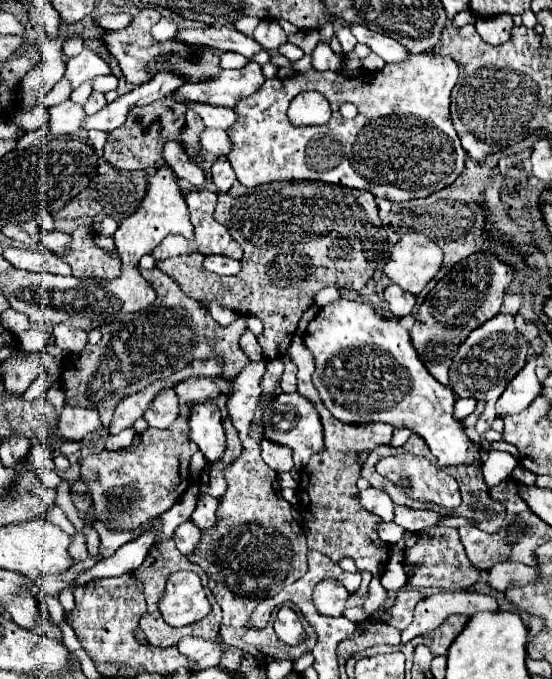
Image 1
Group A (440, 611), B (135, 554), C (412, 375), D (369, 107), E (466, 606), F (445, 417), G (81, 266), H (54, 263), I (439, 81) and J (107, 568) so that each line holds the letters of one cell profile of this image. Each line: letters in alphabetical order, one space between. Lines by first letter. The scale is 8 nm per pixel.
A E
B J
C F
D I
G
H

